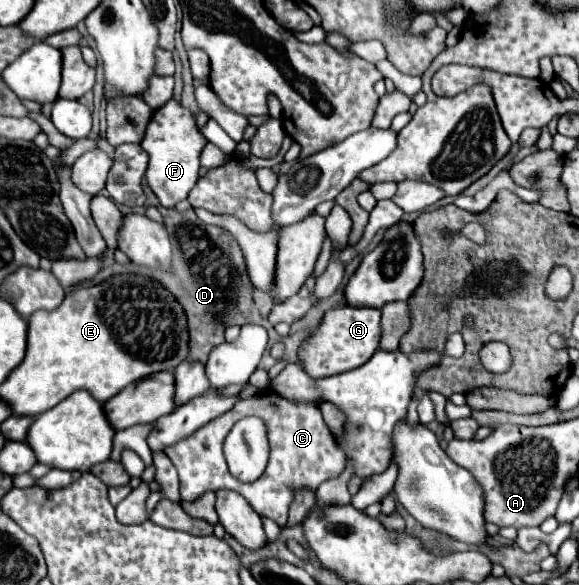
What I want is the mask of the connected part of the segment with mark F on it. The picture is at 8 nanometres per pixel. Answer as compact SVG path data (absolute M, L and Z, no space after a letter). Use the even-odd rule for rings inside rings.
M170 100L162 108L158 108L146 128L146 136L140 146L148 152L150 162L146 170L146 180L152 192L158 196L160 204L170 208L188 196L188 192L198 182L200 170L200 152L206 146L206 138L200 134L194 116L176 100Z

